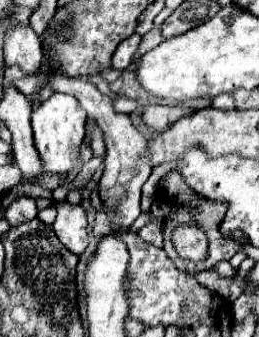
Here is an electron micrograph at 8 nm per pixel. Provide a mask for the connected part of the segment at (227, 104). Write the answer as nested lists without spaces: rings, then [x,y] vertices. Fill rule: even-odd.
[[[222,93],[212,100],[212,107],[216,109],[235,110],[234,98],[231,94]]]

